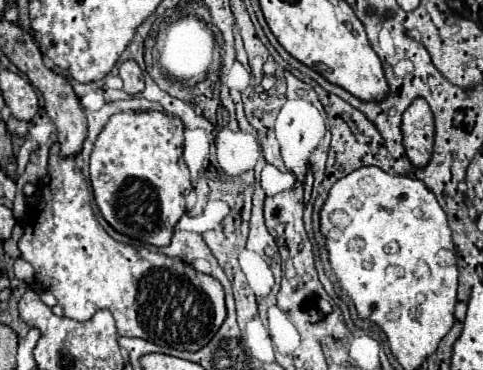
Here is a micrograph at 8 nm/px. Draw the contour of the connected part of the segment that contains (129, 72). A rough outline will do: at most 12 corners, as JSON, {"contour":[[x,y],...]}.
{"contour":[[134,60],[120,64],[124,92],[136,96],[144,90],[144,76]]}

